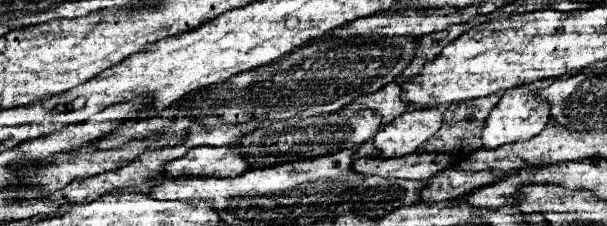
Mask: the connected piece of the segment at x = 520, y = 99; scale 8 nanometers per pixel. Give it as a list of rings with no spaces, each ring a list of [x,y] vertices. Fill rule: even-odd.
[[[525,88],[507,90],[499,100],[499,104],[489,112],[481,128],[483,148],[499,148],[507,142],[529,140],[537,136],[547,126],[547,122],[549,122],[549,104],[543,98],[537,98],[533,90],[525,90]]]

